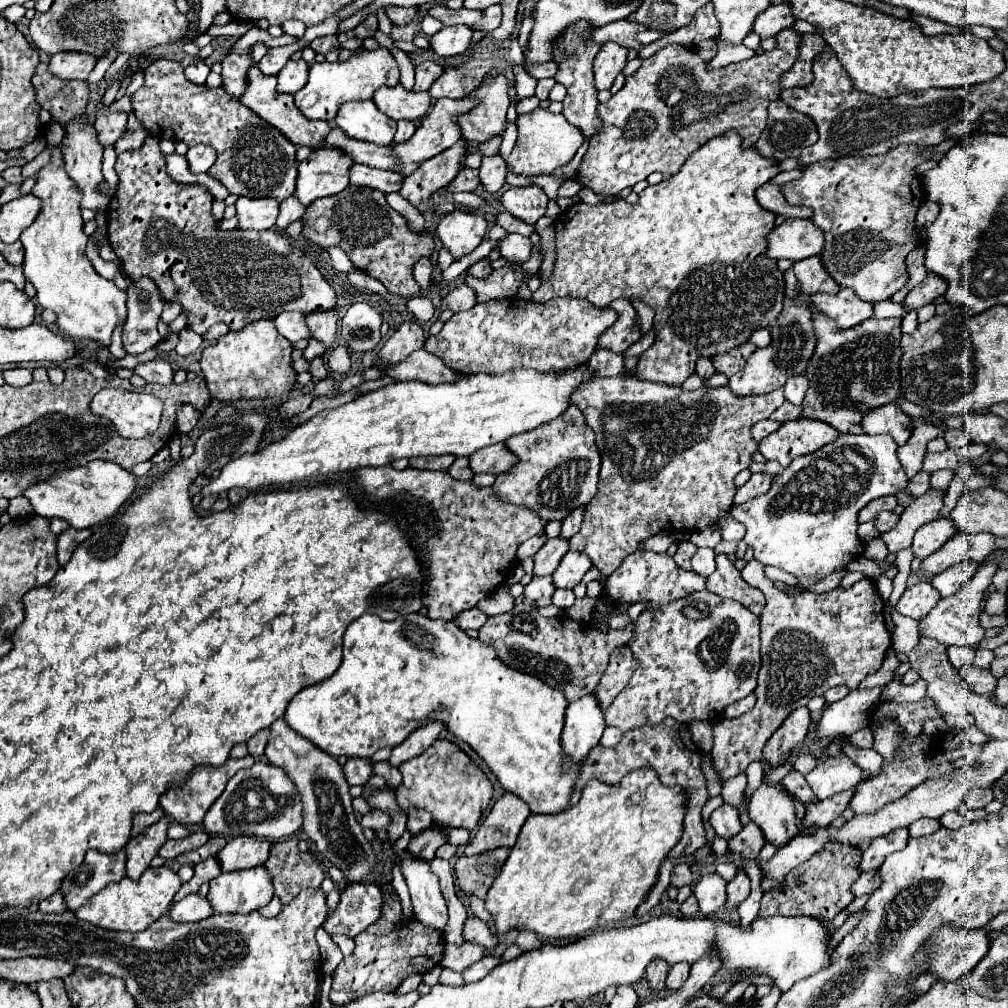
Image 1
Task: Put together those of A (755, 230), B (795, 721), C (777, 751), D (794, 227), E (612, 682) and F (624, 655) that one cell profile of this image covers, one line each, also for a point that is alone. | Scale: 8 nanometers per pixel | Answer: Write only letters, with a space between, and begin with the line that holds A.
A
B C
D
E F

